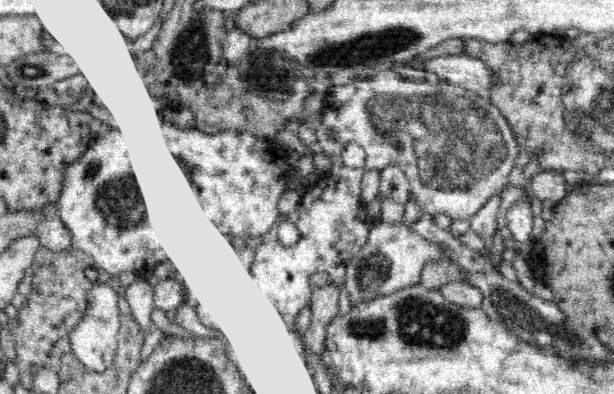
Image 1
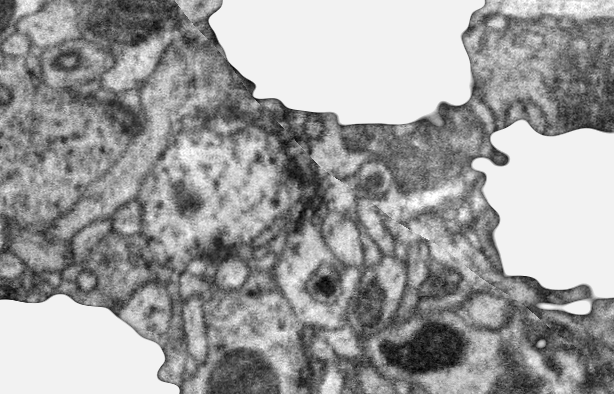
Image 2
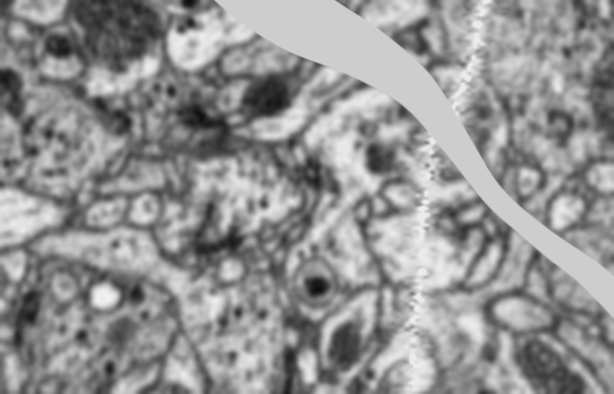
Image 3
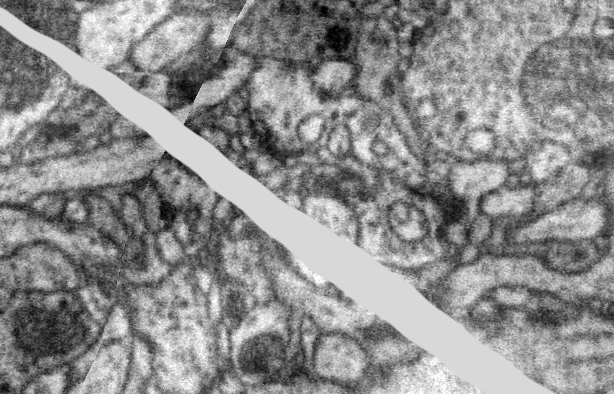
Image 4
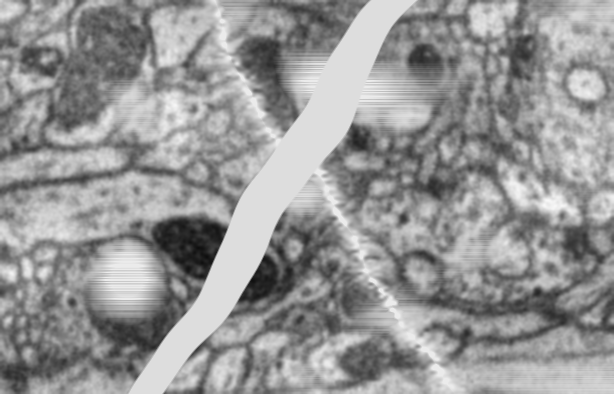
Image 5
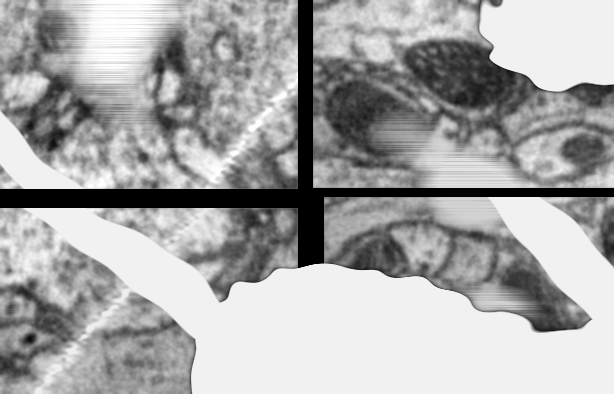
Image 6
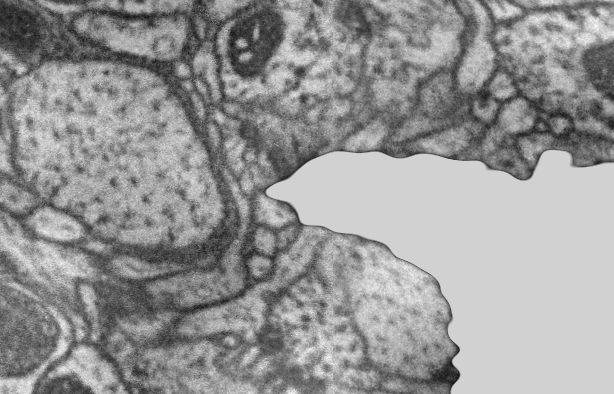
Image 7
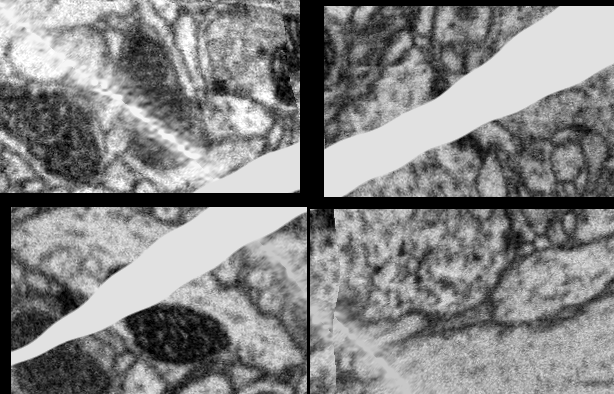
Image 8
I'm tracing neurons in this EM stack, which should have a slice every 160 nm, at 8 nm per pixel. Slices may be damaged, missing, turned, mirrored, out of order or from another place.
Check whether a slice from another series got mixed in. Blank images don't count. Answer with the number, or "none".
7

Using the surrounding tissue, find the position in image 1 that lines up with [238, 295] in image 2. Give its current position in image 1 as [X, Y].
[181, 304]

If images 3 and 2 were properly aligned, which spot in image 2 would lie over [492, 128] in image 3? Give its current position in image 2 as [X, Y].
[456, 133]

